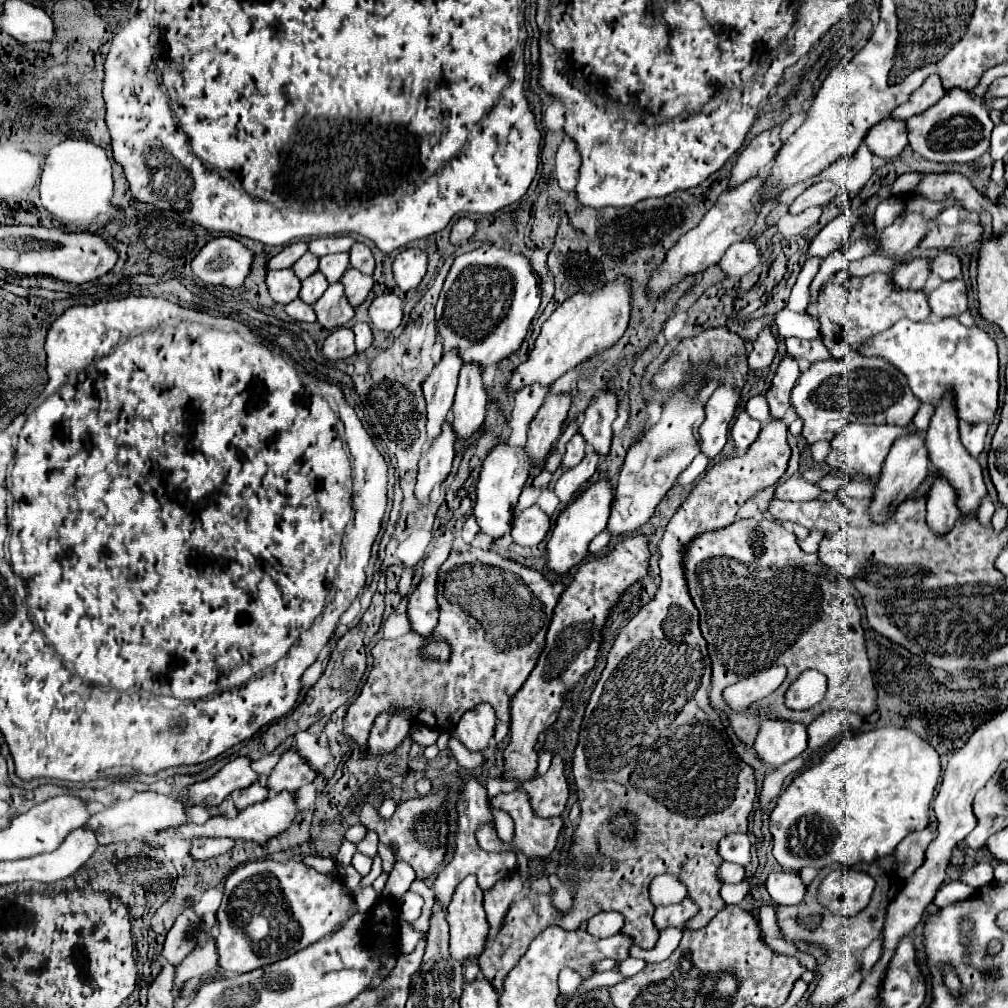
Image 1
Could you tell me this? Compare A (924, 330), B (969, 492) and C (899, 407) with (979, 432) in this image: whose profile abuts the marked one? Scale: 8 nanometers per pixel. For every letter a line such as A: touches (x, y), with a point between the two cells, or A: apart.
A: touches (975, 422)
B: touches (962, 442)
C: apart

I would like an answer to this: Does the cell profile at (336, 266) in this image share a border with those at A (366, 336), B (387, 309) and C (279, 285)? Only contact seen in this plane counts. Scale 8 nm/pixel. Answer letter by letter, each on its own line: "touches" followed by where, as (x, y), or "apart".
A: apart
B: apart
C: apart

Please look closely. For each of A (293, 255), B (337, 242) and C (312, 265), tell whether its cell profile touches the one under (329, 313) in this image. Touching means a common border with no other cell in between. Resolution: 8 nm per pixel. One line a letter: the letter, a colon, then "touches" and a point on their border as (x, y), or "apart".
A: apart
B: apart
C: apart

